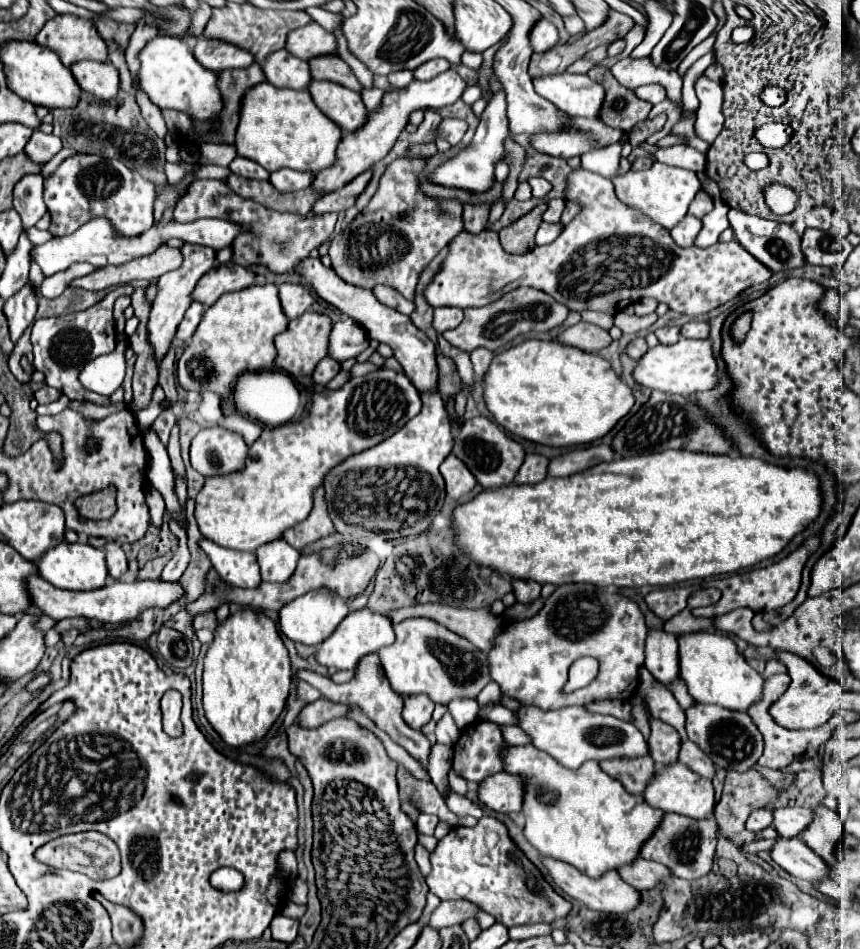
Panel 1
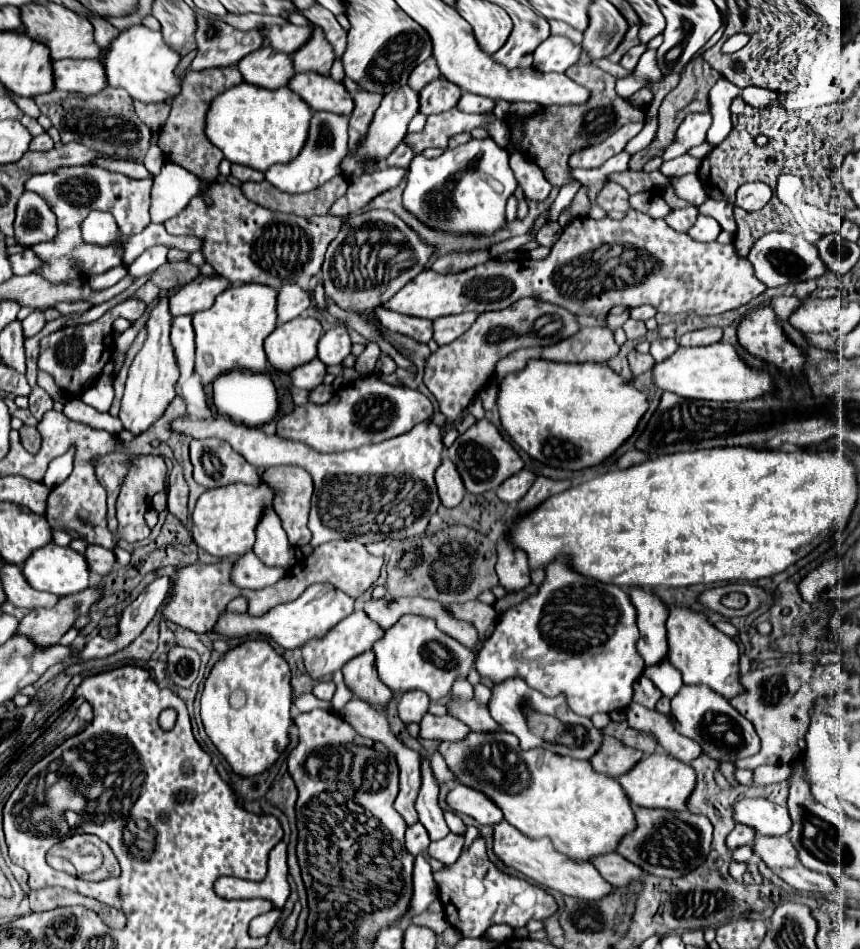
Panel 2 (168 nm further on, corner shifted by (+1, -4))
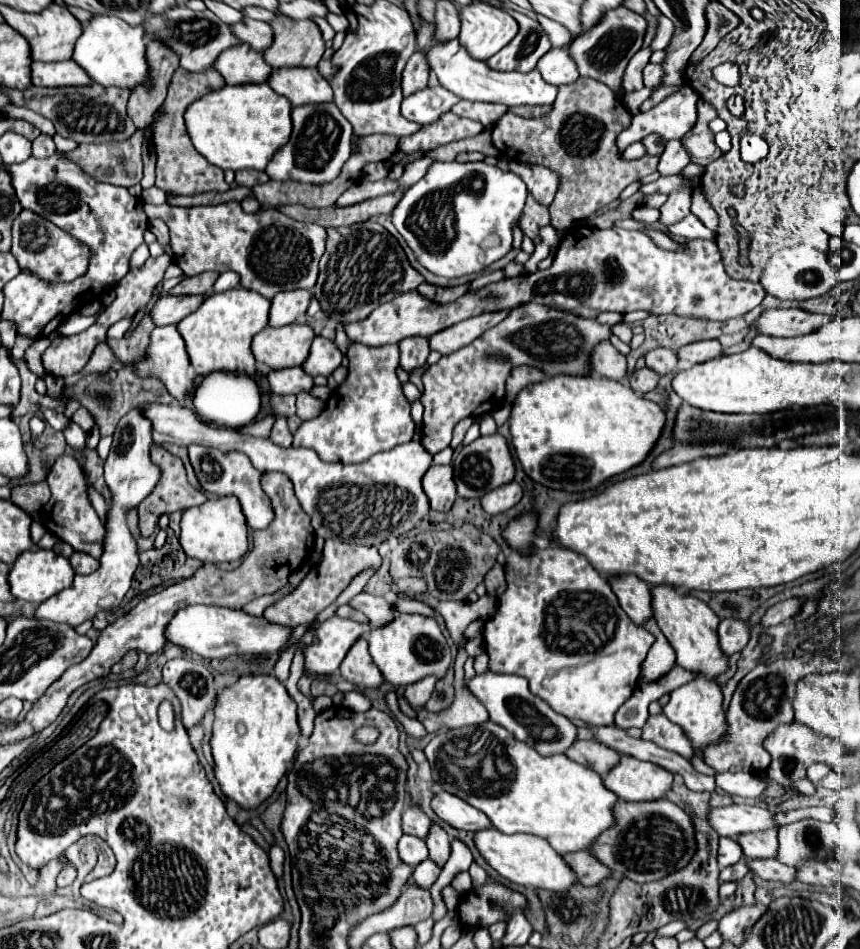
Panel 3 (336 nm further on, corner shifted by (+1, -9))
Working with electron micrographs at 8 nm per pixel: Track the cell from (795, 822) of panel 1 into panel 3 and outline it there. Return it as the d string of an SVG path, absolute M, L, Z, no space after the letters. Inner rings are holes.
M729 805L729 807L717 807L709 815L713 829L721 837L739 837L743 833L755 833L755 831L769 831L777 829L775 811L757 807L757 805Z

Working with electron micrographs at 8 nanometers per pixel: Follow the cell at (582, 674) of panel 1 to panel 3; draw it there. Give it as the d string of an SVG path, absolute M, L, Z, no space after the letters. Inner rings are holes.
M487 671L483 675L475 675L469 689L485 705L493 723L511 731L517 741L527 743L541 755L565 753L577 741L577 727L565 715L559 715L543 699L533 695L527 687L527 679L521 675L497 675Z

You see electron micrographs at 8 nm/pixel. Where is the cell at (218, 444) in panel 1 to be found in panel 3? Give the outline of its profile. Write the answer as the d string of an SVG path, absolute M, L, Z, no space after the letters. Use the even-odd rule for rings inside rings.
M191 445L189 447L189 459L191 459L191 465L195 469L195 475L201 483L201 489L203 491L209 491L213 495L237 495L237 499L241 501L241 507L243 507L243 513L247 517L247 525L253 529L253 531L261 531L261 529L267 529L269 523L273 523L275 515L273 515L273 507L271 507L271 499L267 497L267 493L263 491L259 479L261 479L261 473L255 471L251 459L245 455L245 453L239 453L239 451L229 451L229 453L223 453L219 449L213 449L213 447L205 447L205 445Z

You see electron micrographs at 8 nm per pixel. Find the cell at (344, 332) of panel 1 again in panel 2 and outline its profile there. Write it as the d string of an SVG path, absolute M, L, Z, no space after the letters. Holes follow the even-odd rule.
M343 324L325 332L317 344L317 358L327 366L341 364L345 356L349 356L349 352L351 352L351 340Z

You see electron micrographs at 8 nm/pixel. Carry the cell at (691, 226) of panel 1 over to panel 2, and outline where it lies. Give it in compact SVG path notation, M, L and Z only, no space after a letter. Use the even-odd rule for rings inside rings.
M687 206L687 208L679 208L679 210L671 210L667 216L665 216L665 222L677 230L677 232L687 232L691 228L691 222L695 222L697 218L697 208L693 206Z

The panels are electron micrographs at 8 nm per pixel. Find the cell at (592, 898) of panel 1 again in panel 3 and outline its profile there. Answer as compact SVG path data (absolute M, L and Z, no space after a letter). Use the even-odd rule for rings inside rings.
M485 829L475 835L475 843L485 861L511 883L549 891L569 891L569 887L577 883L575 871L571 871L571 867L567 867L567 861L541 837L525 833L505 835L497 829Z

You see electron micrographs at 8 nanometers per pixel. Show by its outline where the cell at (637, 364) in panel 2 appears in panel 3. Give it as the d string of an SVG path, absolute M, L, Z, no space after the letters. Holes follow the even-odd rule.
M649 367L635 369L631 375L631 389L637 395L645 395L657 387L657 381L659 381L659 375L655 375L655 371L651 371Z

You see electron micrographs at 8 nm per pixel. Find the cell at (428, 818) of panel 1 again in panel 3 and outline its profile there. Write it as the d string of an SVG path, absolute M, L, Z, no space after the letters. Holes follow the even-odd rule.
M403 835L399 839L399 857L403 863L415 867L419 865L423 859L427 859L429 851L423 839L415 839L413 835Z

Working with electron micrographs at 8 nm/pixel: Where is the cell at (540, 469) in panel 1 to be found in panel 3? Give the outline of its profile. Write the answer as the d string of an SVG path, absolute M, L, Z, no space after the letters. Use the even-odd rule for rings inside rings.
M511 481L503 487L497 487L497 489L489 491L481 499L481 505L489 515L497 515L497 513L503 513L503 511L515 507L521 501L521 497L523 497L521 485L517 481Z

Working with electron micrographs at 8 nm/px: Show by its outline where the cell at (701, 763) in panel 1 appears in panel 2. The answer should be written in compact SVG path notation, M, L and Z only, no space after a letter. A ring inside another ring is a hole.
M631 702L627 706L627 722L635 730L641 730L645 734L651 734L655 742L663 748L665 754L681 760L681 762L691 762L701 754L701 746L695 744L691 738L681 736L673 728L671 716L659 714L657 710L649 710L637 702Z

